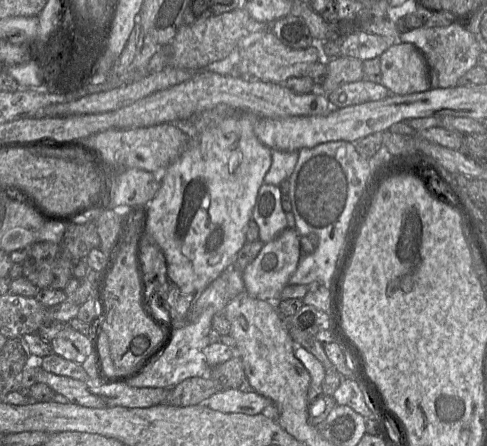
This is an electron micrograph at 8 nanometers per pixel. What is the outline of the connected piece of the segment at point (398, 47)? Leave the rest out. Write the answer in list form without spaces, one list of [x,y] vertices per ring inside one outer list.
[[[394,43],[379,58],[381,84],[390,94],[407,95],[431,88],[426,59],[414,44]]]

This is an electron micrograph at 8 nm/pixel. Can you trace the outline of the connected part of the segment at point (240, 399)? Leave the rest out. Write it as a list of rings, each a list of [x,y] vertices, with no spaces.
[[[225,389],[210,396],[201,403],[223,413],[246,415],[265,414],[277,419],[276,406],[268,398],[257,392],[244,392],[240,389]]]

